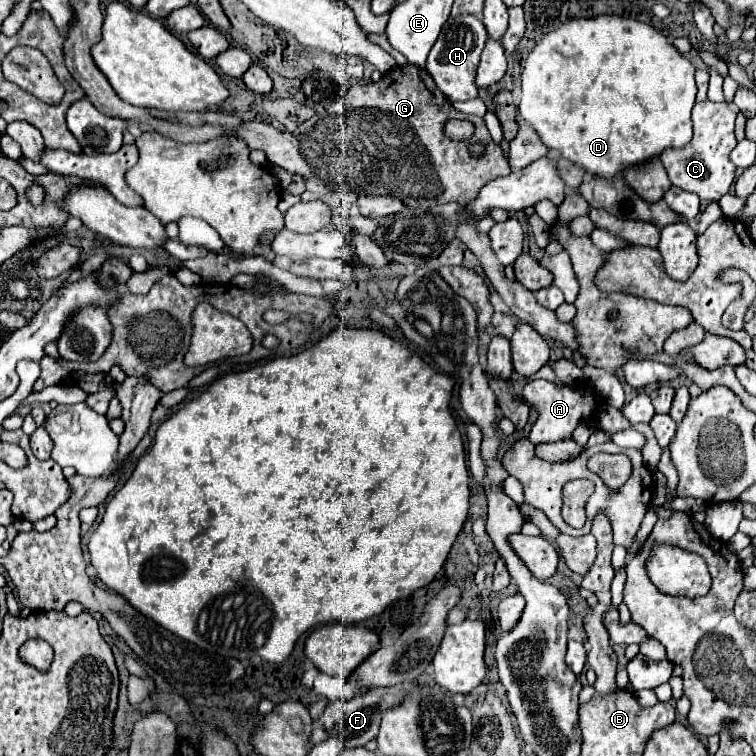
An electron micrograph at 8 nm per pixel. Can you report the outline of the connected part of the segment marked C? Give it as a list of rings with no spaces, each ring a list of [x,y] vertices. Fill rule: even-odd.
[[[704,100],[694,106],[692,110],[694,138],[690,140],[690,144],[680,150],[664,150],[664,154],[660,154],[660,162],[664,164],[674,186],[694,192],[698,194],[700,200],[708,200],[708,202],[718,202],[724,194],[728,194],[730,184],[734,182],[736,176],[736,166],[730,160],[730,152],[736,146],[736,136],[734,136],[736,114],[738,108],[732,102],[718,104]]]

